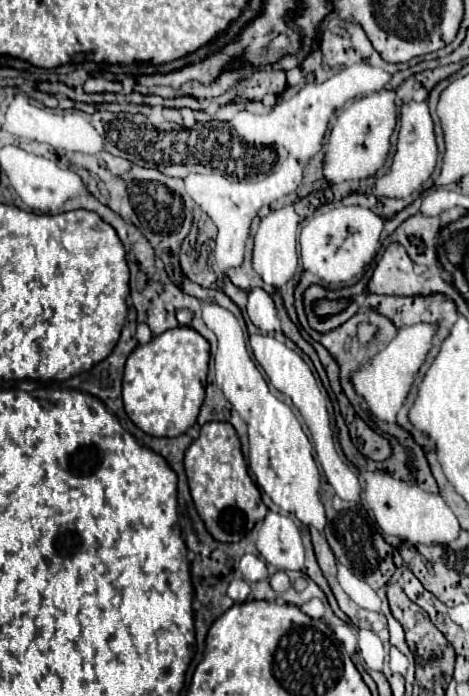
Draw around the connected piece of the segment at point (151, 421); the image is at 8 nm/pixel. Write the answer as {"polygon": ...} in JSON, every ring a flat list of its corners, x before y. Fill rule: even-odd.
{"polygon":[[178,326,138,346,126,360,122,398,130,420,150,436,174,438,184,434,198,418,206,394,210,344,190,326]]}

